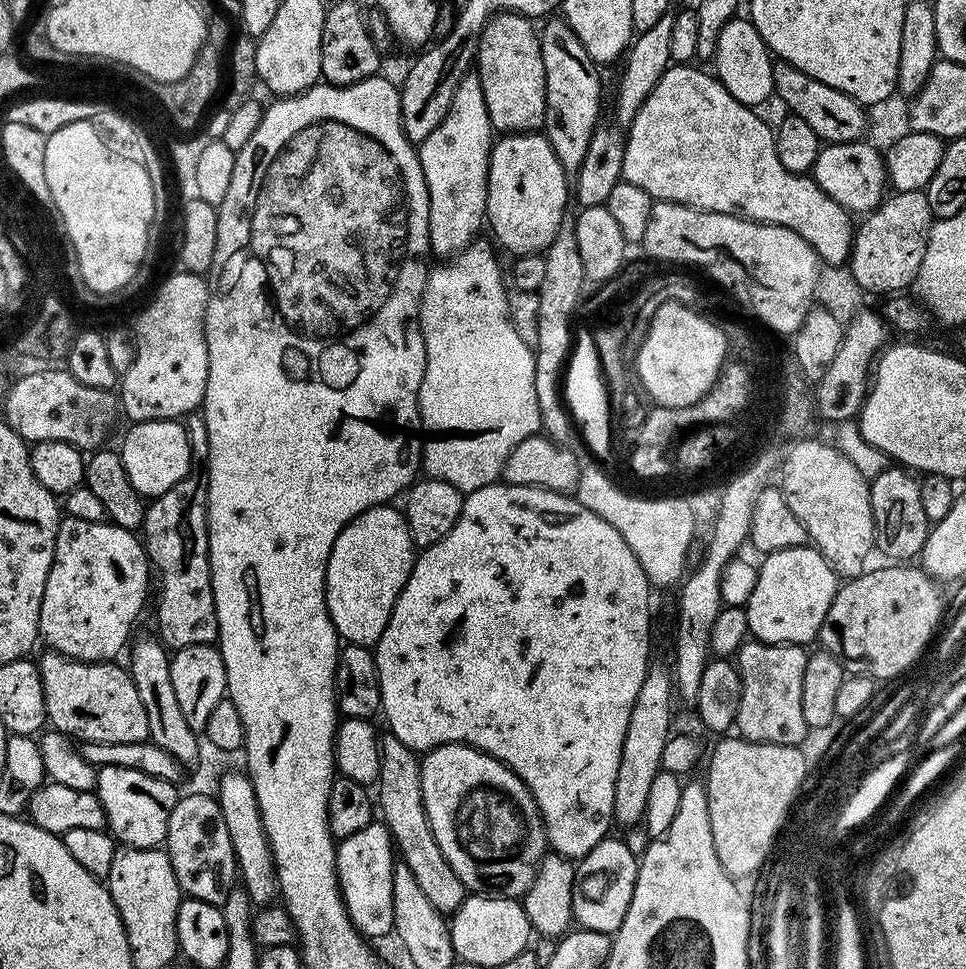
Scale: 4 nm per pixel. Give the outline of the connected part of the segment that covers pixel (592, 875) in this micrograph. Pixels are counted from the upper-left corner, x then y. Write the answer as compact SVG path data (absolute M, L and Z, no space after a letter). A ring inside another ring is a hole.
M607 836L581 857L575 867L575 882L572 883L573 921L581 928L611 935L617 933L622 919L629 909L637 884L639 859L630 850L627 841Z

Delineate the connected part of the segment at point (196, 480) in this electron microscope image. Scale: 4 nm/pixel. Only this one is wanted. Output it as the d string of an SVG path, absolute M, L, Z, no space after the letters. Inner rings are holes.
M203 471L189 472L178 486L147 505L142 545L151 567L160 574L155 632L160 643L168 650L215 645L220 631L208 561L208 478Z

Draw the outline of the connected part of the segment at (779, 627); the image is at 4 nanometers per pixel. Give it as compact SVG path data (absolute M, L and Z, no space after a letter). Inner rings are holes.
M815 546L787 548L777 552L769 552L758 564L757 581L754 582L753 593L746 605L748 615L748 631L755 639L764 644L798 644L808 646L820 635L820 627L826 618L826 610L830 610L830 602L834 602L838 587L838 573L828 565L828 559Z

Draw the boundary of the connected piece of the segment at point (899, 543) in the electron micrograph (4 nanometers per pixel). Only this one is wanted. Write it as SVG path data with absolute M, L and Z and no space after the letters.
M889 466L882 470L880 474L870 480L868 485L870 490L870 506L872 507L872 517L874 518L874 548L878 553L889 556L892 562L908 562L919 557L924 543L928 537L930 522L926 518L926 509L922 506L922 490L920 480L909 469L903 466Z

